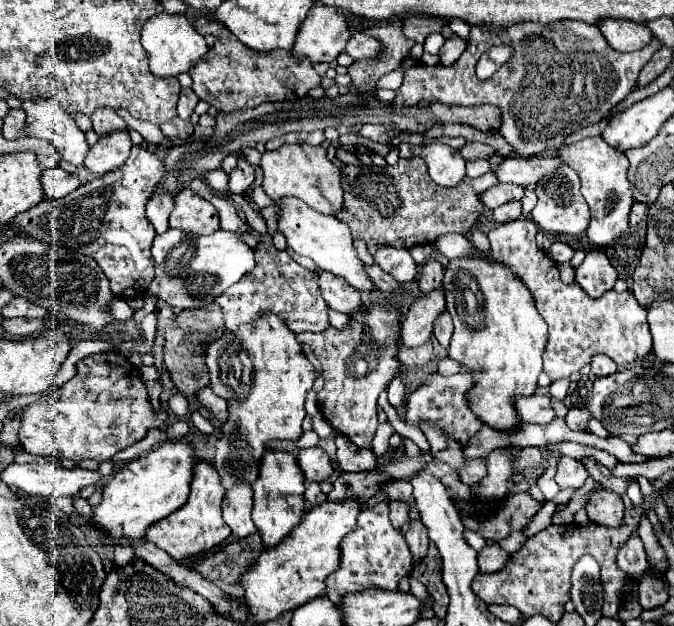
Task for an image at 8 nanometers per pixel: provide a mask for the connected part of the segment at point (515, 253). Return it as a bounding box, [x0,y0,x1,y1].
[487,219,651,381]

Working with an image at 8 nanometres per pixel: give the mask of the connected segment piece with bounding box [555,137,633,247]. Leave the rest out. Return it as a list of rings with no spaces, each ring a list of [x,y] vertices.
[[[601,137],[581,139],[575,145],[567,145],[555,151],[555,155],[567,161],[567,165],[577,171],[581,179],[581,193],[591,209],[591,225],[587,229],[587,237],[591,239],[591,243],[605,247],[629,227],[629,209],[633,205],[633,197],[627,181],[627,157],[609,147]]]

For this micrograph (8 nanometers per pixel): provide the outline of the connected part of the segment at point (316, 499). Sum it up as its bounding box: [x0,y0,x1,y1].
[305,485,327,505]

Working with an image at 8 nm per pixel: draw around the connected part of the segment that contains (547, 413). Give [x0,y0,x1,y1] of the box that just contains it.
[515,393,555,425]

